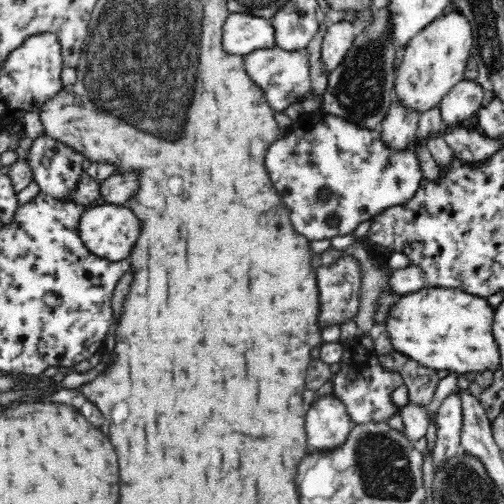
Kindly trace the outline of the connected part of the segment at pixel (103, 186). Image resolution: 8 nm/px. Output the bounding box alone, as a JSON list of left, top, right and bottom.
[98,173,140,205]

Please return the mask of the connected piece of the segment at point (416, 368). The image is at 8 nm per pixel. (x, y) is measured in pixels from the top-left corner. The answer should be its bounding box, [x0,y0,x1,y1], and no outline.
[375,333,441,406]

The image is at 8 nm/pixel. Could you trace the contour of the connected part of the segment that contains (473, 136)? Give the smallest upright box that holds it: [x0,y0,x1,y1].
[444,125,503,165]

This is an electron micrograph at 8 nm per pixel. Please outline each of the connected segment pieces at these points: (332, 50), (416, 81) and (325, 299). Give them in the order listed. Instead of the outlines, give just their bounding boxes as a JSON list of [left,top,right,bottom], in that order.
[[322,21,357,72],[394,12,472,114],[315,254,363,324]]

